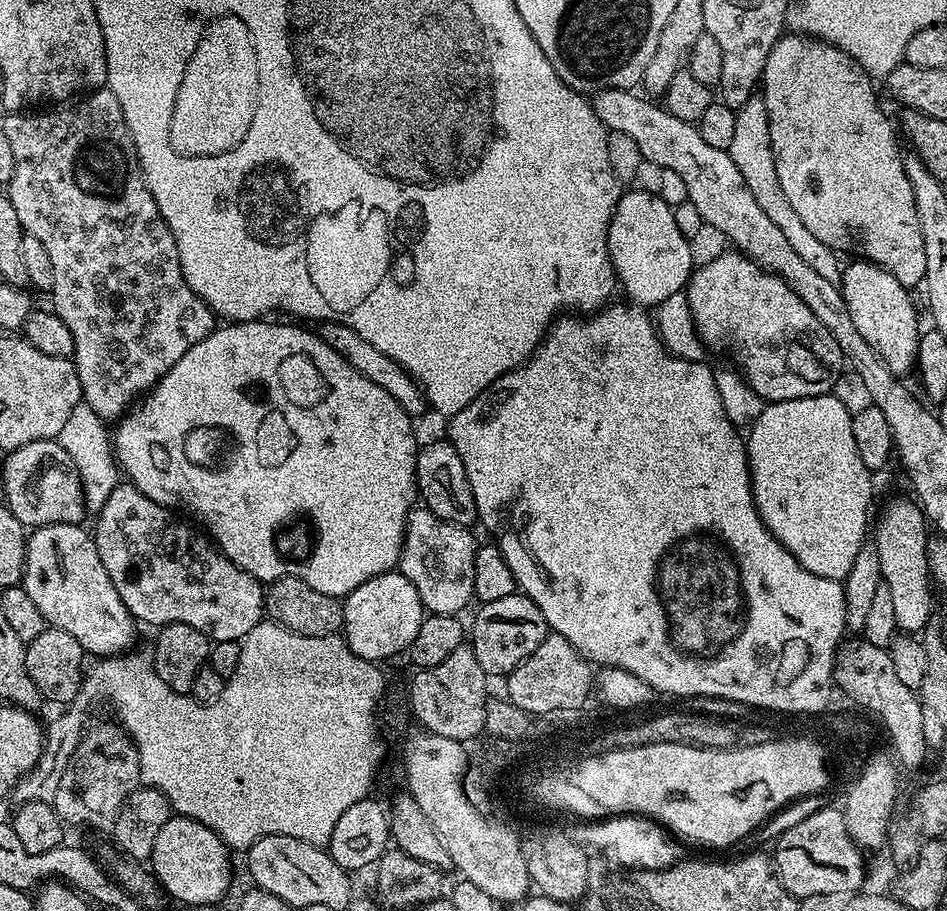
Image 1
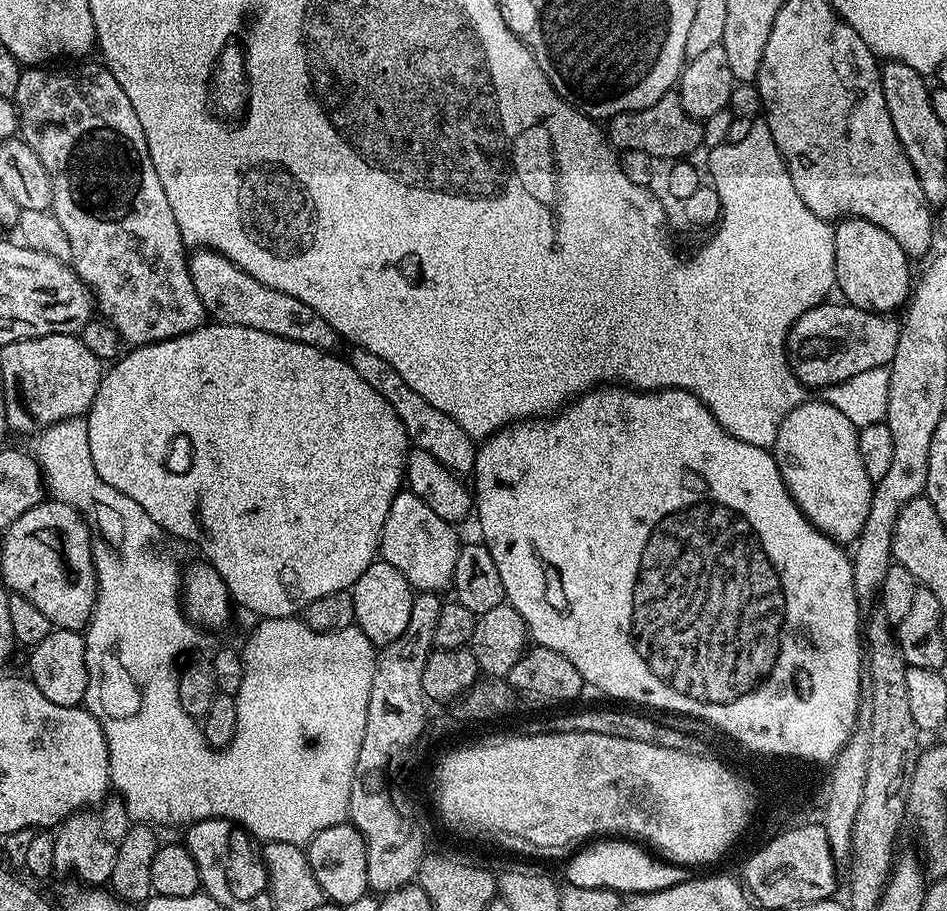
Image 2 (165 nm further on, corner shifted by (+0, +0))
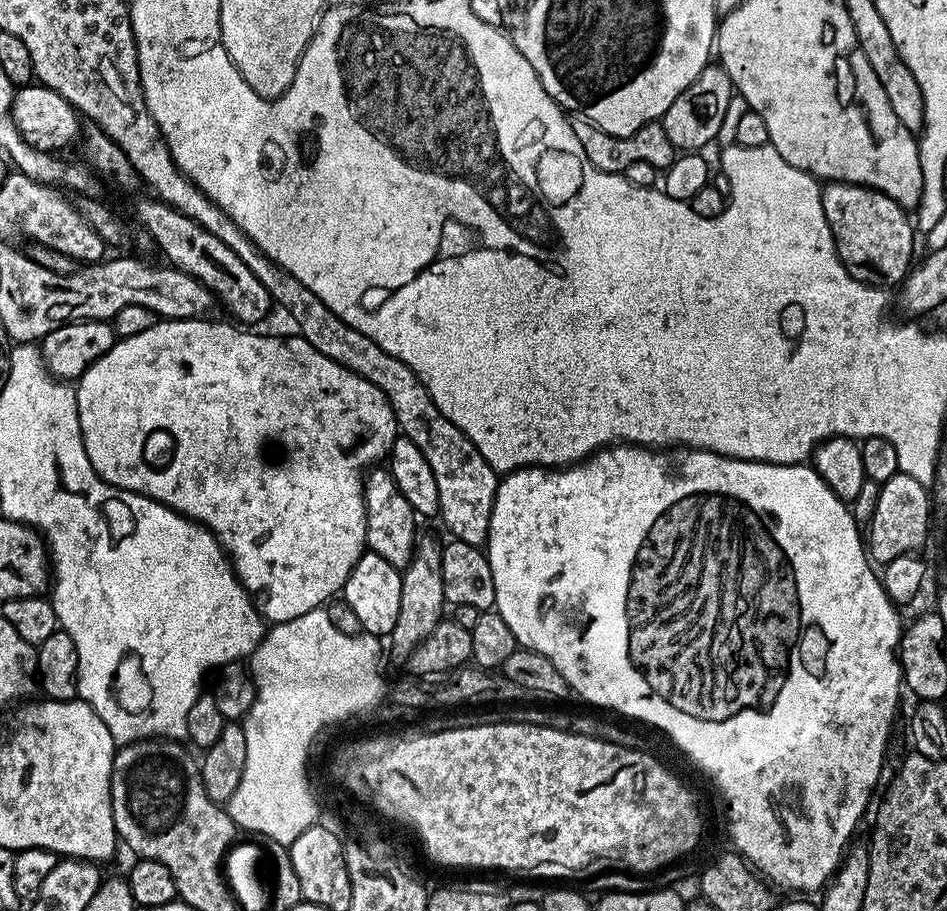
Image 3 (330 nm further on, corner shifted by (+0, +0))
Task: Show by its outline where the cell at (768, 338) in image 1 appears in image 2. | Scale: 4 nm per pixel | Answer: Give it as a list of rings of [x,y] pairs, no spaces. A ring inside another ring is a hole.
[[[829,304],[814,306],[802,314],[787,329],[788,364],[792,372],[804,384],[823,390],[829,384],[846,382],[862,370],[887,368],[898,346],[901,321],[888,314],[867,312],[853,304]]]

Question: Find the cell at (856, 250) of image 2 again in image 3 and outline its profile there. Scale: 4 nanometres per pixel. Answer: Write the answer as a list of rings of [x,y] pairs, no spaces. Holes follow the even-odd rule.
[[[831,182],[825,183],[822,188],[822,210],[826,210],[826,222],[830,222],[830,234],[834,234],[834,242],[842,262],[846,266],[846,270],[854,278],[858,278],[867,284],[878,284],[881,286],[896,286],[903,281],[913,267],[914,259],[912,260],[912,251],[916,248],[916,236],[912,233],[912,224],[908,221],[909,213],[902,206],[898,206],[898,202],[894,198],[890,198],[886,194],[882,194],[873,188],[863,188],[857,184],[834,184]]]

